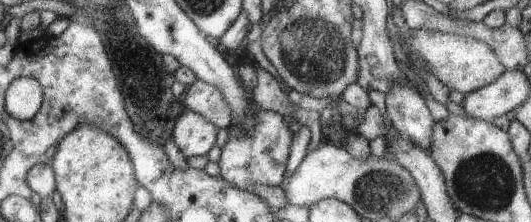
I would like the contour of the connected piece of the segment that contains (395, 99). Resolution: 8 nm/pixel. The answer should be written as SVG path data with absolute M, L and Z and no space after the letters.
M393 82L386 95L385 108L394 129L423 150L430 150L435 122L419 90Z

